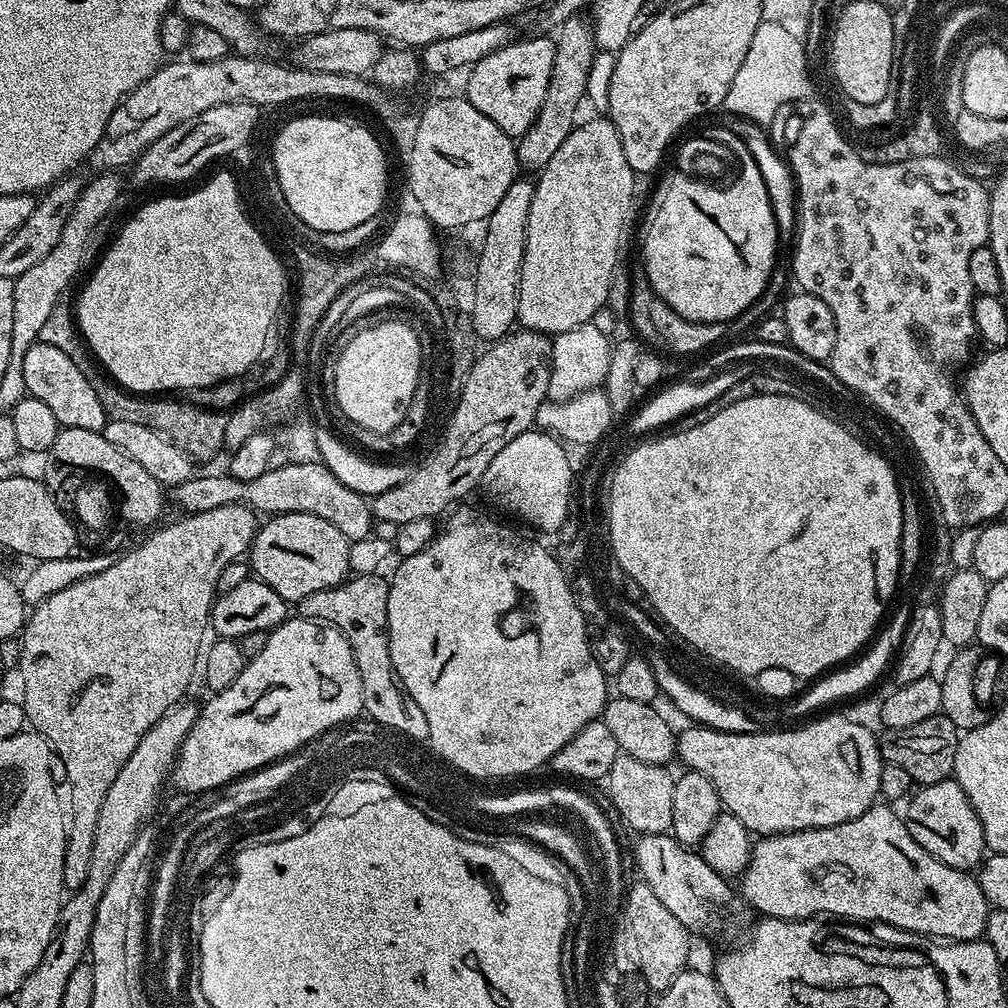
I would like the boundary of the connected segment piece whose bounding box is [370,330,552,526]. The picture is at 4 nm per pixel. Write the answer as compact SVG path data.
M516 330L485 348L488 349L475 357L472 367L465 374L460 397L442 428L444 441L425 458L421 468L413 467L406 482L371 497L372 514L379 523L381 520L384 524L399 526L418 518L436 518L439 512L447 513L456 506L451 504L458 503L463 496L481 487L485 470L490 462L494 462L494 454L498 454L506 442L518 438L518 434L529 431L536 424L536 415L546 402L547 384L550 382L552 340L542 332Z

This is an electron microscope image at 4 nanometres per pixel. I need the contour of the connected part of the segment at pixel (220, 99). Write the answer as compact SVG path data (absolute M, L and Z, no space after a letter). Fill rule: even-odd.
M229 54L223 60L215 60L214 62L198 62L191 58L180 59L184 60L178 61L177 64L166 65L167 63L165 63L163 66L157 67L150 78L143 80L134 91L129 92L121 99L114 114L110 114L110 122L106 126L98 146L94 146L94 150L86 161L87 167L93 168L93 173L115 173L117 170L123 170L124 167L127 169L155 140L162 138L162 134L174 130L174 126L178 126L182 122L193 120L195 116L214 106L243 102L264 109L270 107L271 104L288 104L291 100L312 100L315 96L329 96L332 100L368 100L372 96L373 85L367 79L346 74L315 72L289 66L287 63L285 63L286 65L274 64L270 60L255 56Z

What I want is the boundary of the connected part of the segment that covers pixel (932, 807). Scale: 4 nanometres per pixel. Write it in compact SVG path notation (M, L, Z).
M954 778L923 785L911 793L907 804L908 809L903 809L902 819L906 830L910 830L914 842L918 842L922 850L946 862L946 866L965 870L975 869L985 859L982 822L978 822L978 814L970 806L970 798L966 798L962 786L958 786Z

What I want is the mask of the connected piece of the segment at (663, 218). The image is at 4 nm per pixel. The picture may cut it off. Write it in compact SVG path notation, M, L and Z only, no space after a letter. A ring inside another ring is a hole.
M741 151L738 156L738 171L735 173L731 182L723 186L717 186L697 178L695 175L683 176L682 173L676 172L673 176L668 176L660 184L660 189L656 192L656 213L652 216L652 221L648 224L648 233L644 236L644 264L642 271L650 282L650 286L682 318L692 320L696 324L706 324L717 326L723 320L732 320L735 316L740 316L760 295L764 292L764 287L768 284L768 279L772 276L772 267L776 264L776 248L778 249L777 231L774 214L771 210L770 198L767 196L766 185L762 180L762 174L759 173L758 166L754 158L747 151Z

